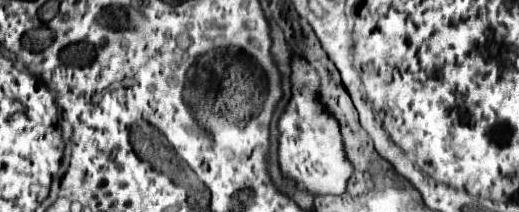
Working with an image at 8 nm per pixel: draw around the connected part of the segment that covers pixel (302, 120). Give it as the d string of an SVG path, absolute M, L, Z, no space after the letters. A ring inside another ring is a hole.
M302 58L292 60L292 100L278 122L280 130L280 146L278 160L284 176L302 182L306 190L312 194L342 194L346 190L346 182L352 174L352 166L346 158L342 136L338 130L338 122L334 116L324 114L324 106L318 104L320 80L316 70Z

